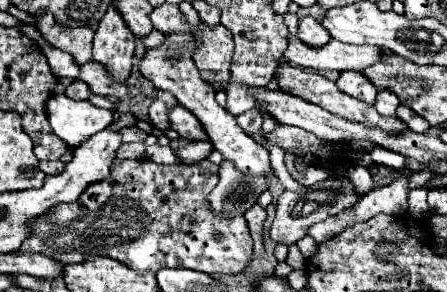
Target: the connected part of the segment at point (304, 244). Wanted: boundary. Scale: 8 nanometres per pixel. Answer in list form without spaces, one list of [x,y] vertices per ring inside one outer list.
[[[305,236],[305,238],[297,240],[297,246],[299,246],[299,250],[305,258],[311,258],[311,256],[317,254],[317,242],[311,236]]]

